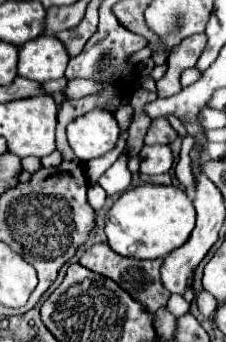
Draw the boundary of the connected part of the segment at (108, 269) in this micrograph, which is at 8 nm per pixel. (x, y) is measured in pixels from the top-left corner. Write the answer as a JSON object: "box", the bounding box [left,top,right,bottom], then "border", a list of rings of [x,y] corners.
{"box":[78,243,170,317],"border":[[[96,243],[94,247],[86,249],[86,253],[80,257],[78,261],[80,265],[84,265],[86,269],[100,273],[112,281],[116,281],[126,293],[130,293],[130,297],[134,297],[152,317],[156,315],[156,311],[160,307],[164,307],[170,299],[170,293],[164,289],[162,281],[160,281],[160,265],[162,259],[152,259],[152,261],[140,261],[140,259],[126,259],[118,253],[114,253],[112,249],[108,249],[106,243]]]}

